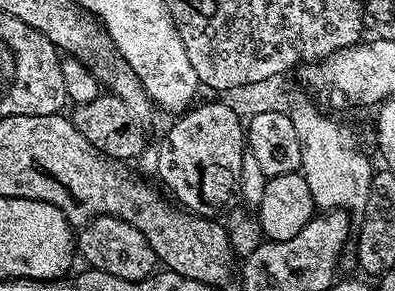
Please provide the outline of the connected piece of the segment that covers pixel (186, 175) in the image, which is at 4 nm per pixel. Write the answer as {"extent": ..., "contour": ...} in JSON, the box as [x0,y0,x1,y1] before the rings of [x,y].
{"extent":[158,103,247,217],"contour":[[[226,103],[198,106],[179,114],[163,137],[158,147],[158,175],[185,210],[214,217],[217,211],[225,212],[231,206],[230,198],[242,181],[242,157],[247,150],[244,119]]]}

